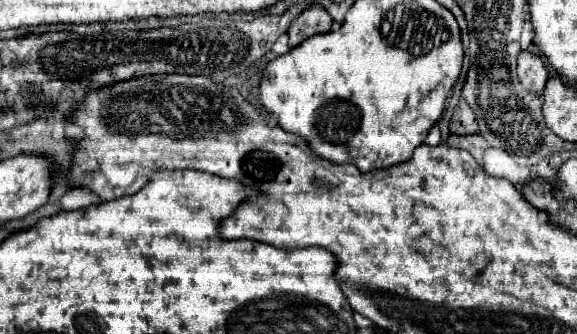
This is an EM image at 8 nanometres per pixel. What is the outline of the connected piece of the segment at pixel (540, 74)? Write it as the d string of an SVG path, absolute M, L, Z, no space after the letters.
M521 51L517 73L519 73L519 81L523 83L525 89L529 89L531 93L537 93L537 95L543 93L549 73L547 73L541 57L537 57L529 51Z

